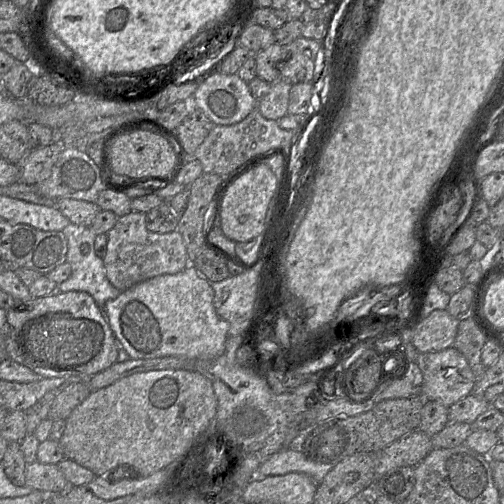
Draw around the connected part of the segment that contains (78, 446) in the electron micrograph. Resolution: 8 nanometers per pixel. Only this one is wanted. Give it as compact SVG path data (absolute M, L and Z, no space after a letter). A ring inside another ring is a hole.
M152 370L134 373L113 384L92 391L66 419L59 444L65 458L91 470L96 476L108 475L122 466L133 469L136 477L147 477L176 463L177 459L215 426L218 401L212 382L196 371Z

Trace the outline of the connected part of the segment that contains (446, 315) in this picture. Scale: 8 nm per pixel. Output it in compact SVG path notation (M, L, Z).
M436 309L414 325L412 345L418 352L436 352L453 346L460 320L446 309Z

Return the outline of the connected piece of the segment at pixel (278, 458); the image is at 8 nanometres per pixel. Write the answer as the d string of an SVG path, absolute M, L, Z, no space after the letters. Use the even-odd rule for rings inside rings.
M288 447L266 458L253 479L298 472L308 475L319 484L335 464L321 463L308 458L299 448Z

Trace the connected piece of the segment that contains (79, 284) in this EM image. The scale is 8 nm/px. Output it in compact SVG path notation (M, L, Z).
M70 222L63 230L68 241L67 261L71 265L71 275L58 285L58 291L84 291L89 293L98 306L103 309L106 302L117 298L121 291L117 289L108 279L103 258L99 257L94 249L97 236L89 226L82 226Z

